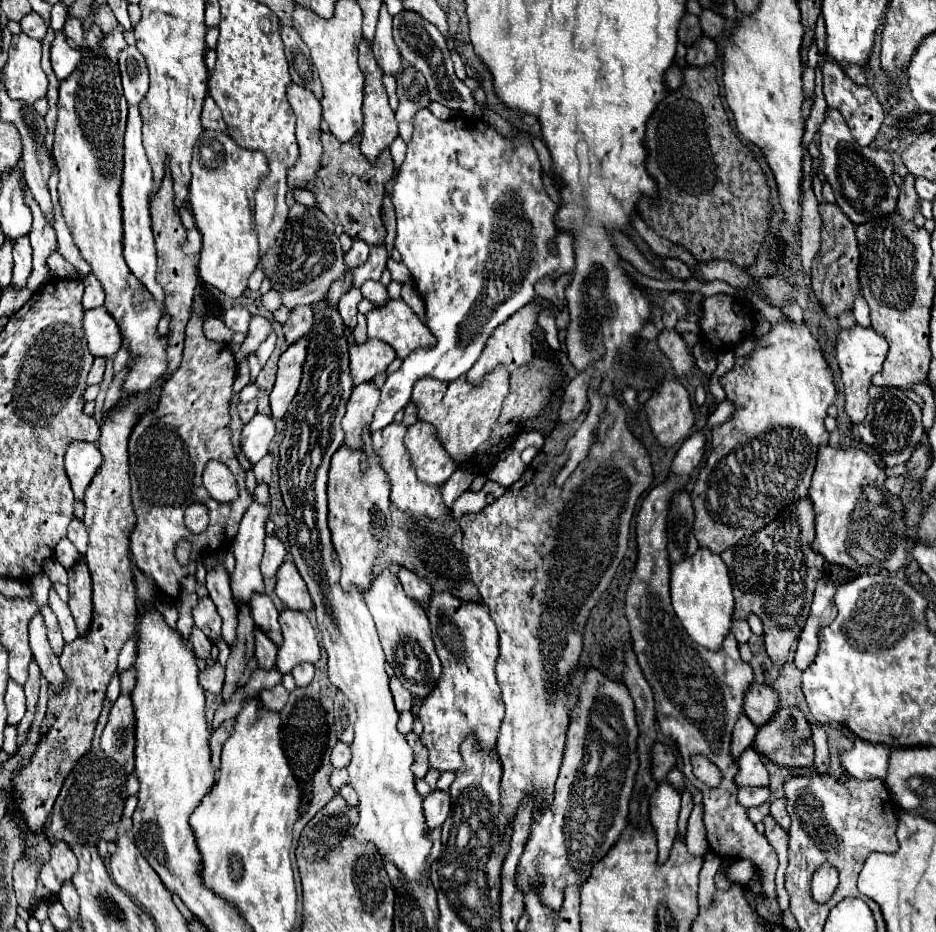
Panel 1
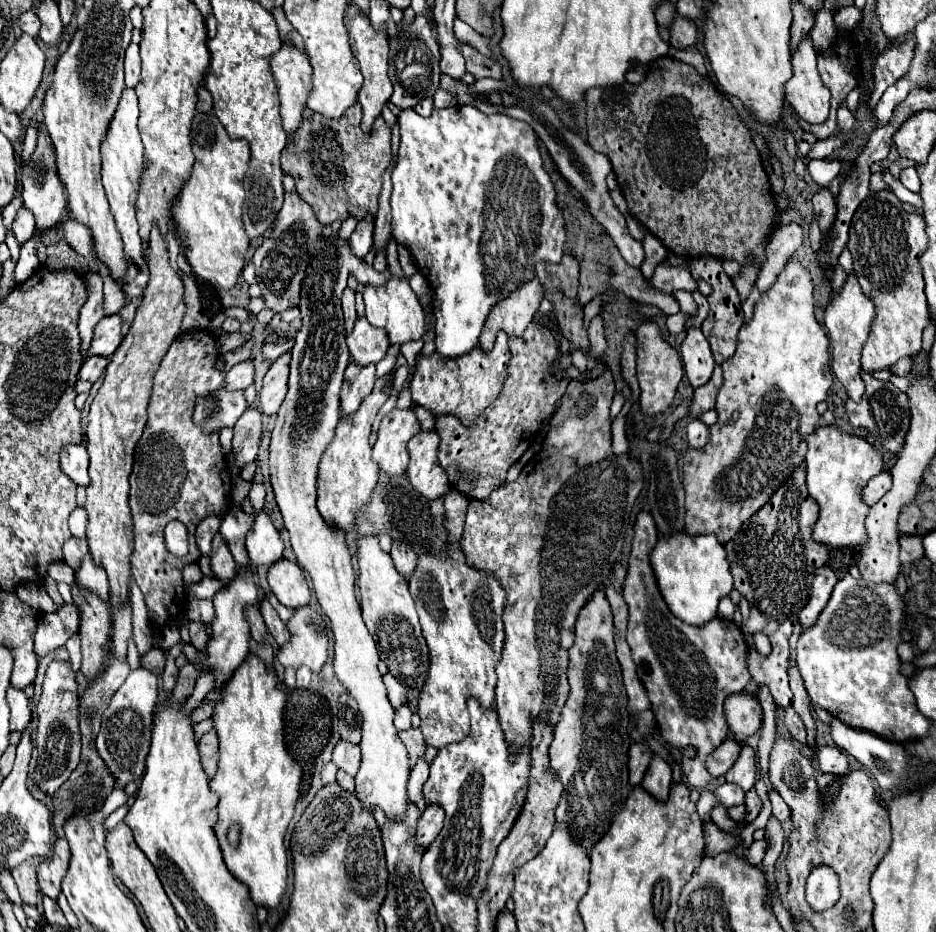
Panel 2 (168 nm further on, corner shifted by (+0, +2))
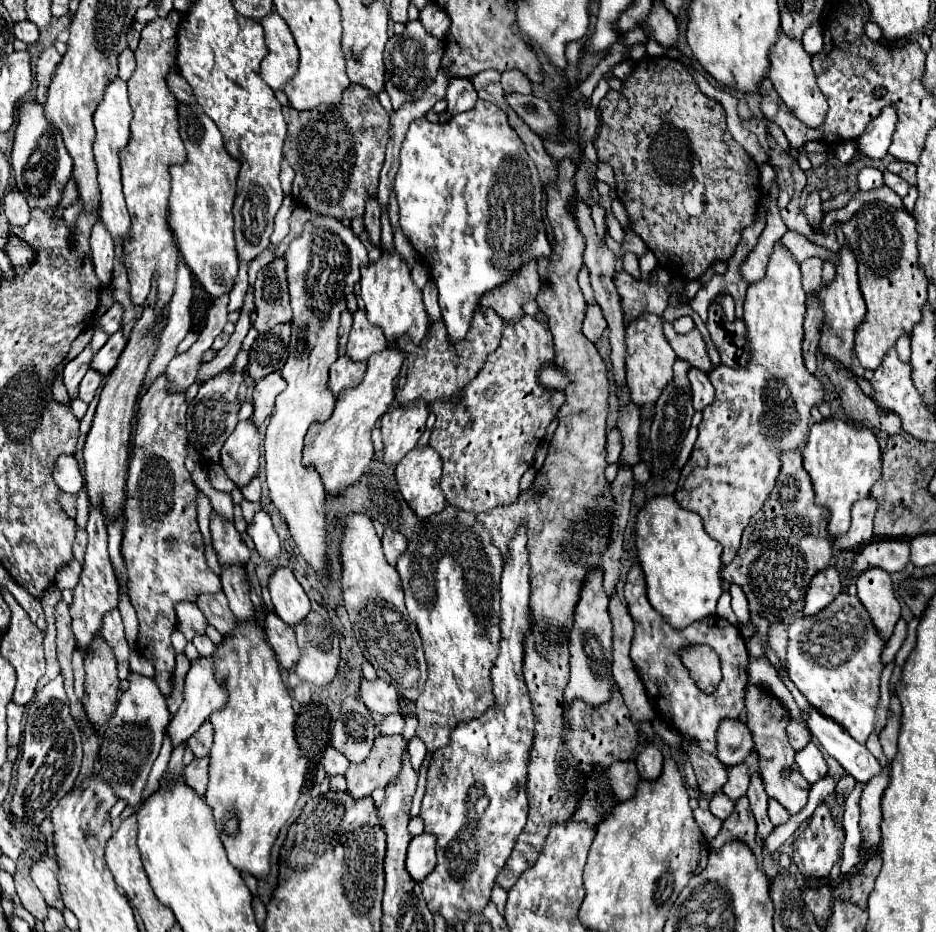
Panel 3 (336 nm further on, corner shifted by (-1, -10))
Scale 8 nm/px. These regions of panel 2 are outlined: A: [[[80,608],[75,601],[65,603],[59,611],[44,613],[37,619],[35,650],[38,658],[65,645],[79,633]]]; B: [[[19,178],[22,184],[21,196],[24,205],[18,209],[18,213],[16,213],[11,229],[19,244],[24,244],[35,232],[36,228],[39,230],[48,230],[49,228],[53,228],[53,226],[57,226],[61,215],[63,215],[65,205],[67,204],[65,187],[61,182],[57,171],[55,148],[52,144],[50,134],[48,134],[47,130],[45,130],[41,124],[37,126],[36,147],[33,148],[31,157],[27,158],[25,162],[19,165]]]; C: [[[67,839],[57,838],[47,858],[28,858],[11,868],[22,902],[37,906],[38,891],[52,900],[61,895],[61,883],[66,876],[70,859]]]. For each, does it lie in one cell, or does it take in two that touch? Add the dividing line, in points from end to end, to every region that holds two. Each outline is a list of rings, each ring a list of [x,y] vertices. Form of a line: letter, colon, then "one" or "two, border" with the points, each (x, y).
A: one
B: two, border (23, 207), (33, 215), (36, 227)
C: two, border (40, 859), (36, 868), (36, 877), (41, 890)

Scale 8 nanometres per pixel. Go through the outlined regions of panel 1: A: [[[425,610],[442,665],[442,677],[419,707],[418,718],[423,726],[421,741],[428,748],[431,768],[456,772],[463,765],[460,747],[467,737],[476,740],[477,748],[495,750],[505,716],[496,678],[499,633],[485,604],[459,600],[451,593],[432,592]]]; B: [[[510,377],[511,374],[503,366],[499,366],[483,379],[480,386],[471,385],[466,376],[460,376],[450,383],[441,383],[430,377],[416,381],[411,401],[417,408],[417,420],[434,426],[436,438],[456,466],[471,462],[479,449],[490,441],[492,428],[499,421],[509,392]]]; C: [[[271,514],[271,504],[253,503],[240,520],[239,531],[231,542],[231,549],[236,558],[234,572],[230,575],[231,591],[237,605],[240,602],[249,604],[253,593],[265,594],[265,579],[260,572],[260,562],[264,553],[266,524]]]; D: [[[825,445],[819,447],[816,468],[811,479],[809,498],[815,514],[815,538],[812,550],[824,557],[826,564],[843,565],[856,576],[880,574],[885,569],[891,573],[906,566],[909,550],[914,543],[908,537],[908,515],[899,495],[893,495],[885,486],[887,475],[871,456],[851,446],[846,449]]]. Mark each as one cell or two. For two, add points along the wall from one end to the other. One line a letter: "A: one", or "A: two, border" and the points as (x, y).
A: one
B: one
C: one
D: one

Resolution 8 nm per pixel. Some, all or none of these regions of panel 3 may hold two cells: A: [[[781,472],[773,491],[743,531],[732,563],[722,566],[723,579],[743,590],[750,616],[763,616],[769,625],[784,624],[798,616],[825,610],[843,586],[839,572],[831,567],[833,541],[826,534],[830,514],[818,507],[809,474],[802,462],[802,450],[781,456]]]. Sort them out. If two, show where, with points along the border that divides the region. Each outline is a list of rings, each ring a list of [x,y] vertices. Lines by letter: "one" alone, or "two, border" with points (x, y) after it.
A: two, border (830, 567), (828, 566), (821, 570), (811, 580), (804, 594), (801, 614)

